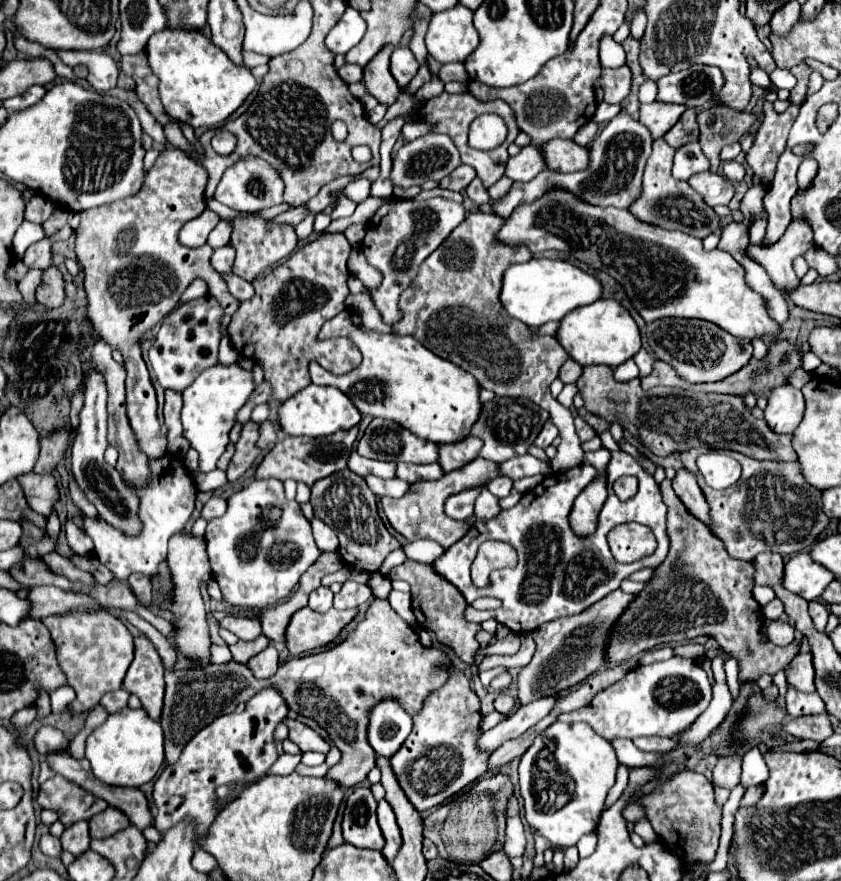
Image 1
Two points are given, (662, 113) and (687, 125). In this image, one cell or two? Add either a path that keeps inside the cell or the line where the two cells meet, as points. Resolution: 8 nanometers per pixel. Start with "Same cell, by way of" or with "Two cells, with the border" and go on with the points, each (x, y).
Two cells, with the border (663, 138), (665, 133), (672, 126), (675, 126), (675, 123), (680, 119), (680, 114), (683, 114), (688, 108)

